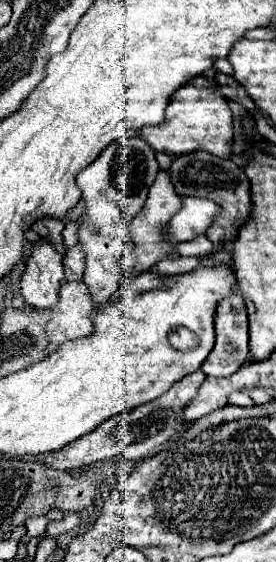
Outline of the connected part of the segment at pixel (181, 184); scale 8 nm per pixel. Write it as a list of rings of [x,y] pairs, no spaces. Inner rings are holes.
[[[194,151],[192,155],[180,155],[172,161],[172,181],[176,185],[178,195],[194,195],[194,197],[208,197],[222,207],[222,215],[214,219],[212,227],[208,227],[206,237],[216,247],[230,247],[234,237],[238,235],[240,227],[252,215],[252,191],[250,181],[232,159],[220,159],[216,155],[208,155],[206,151]]]

